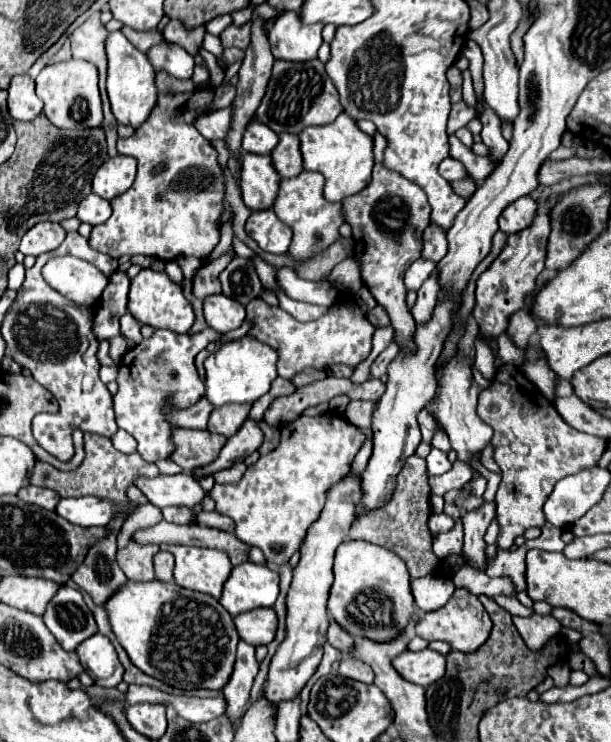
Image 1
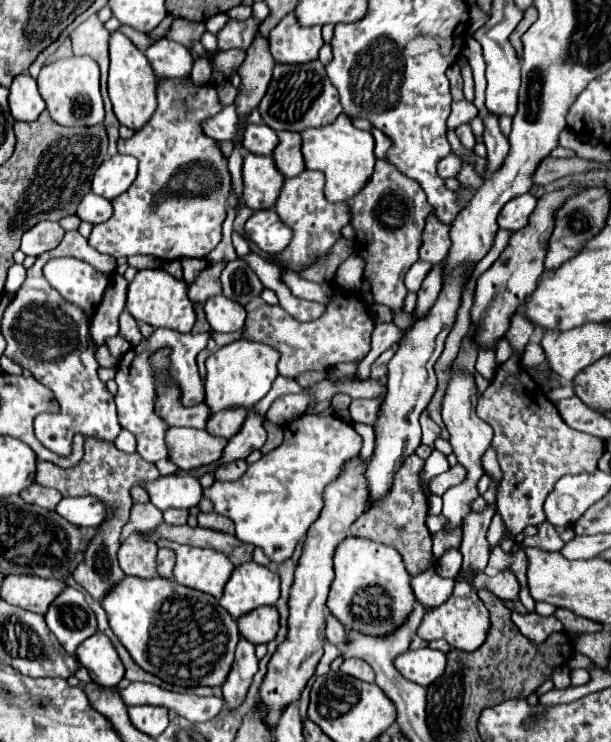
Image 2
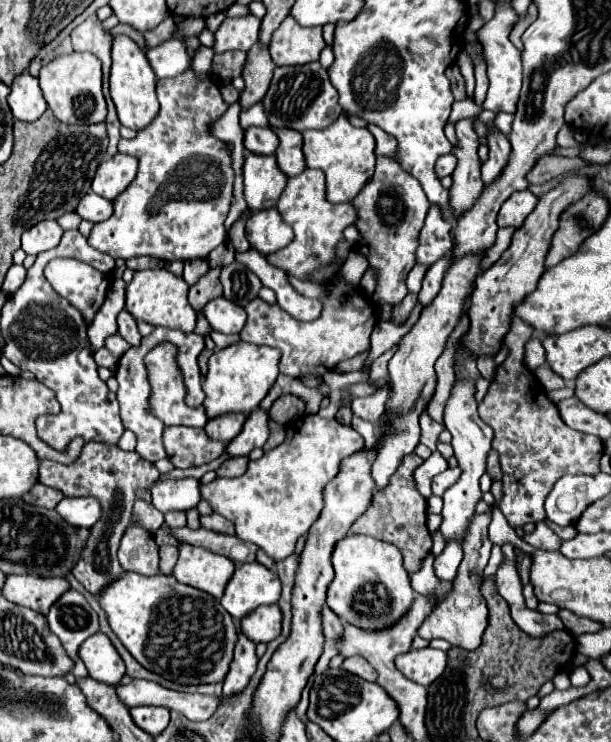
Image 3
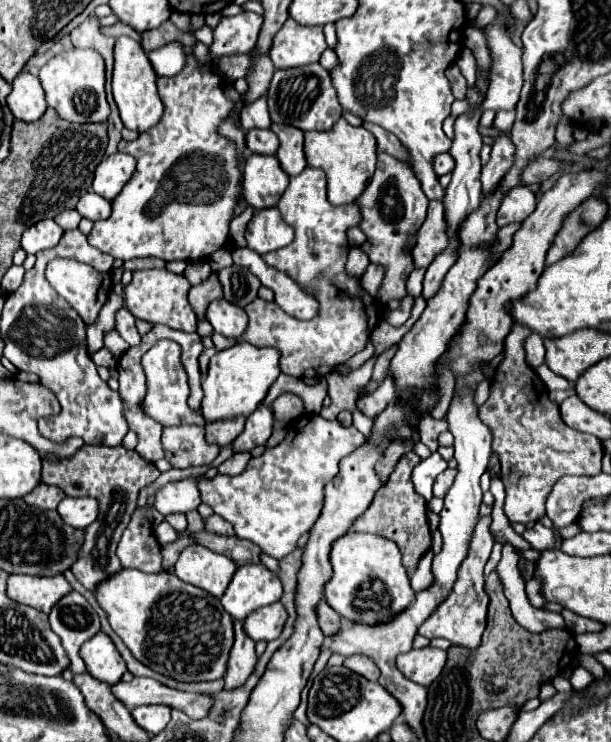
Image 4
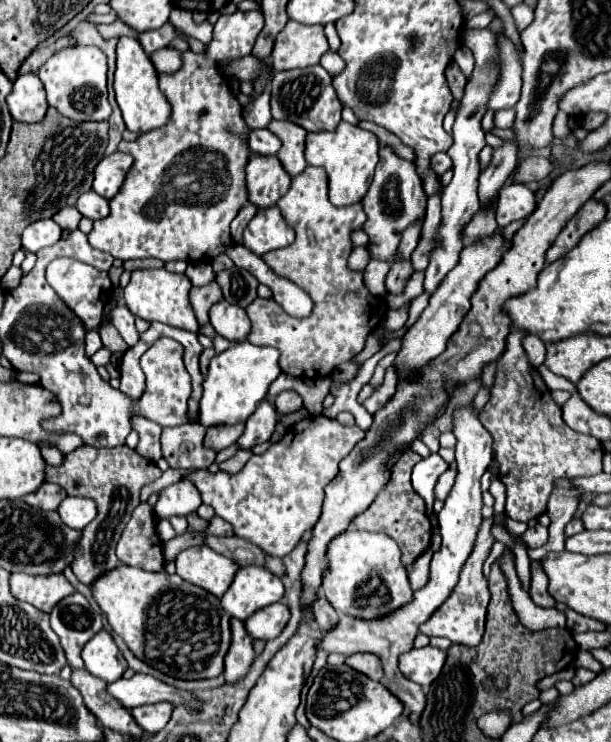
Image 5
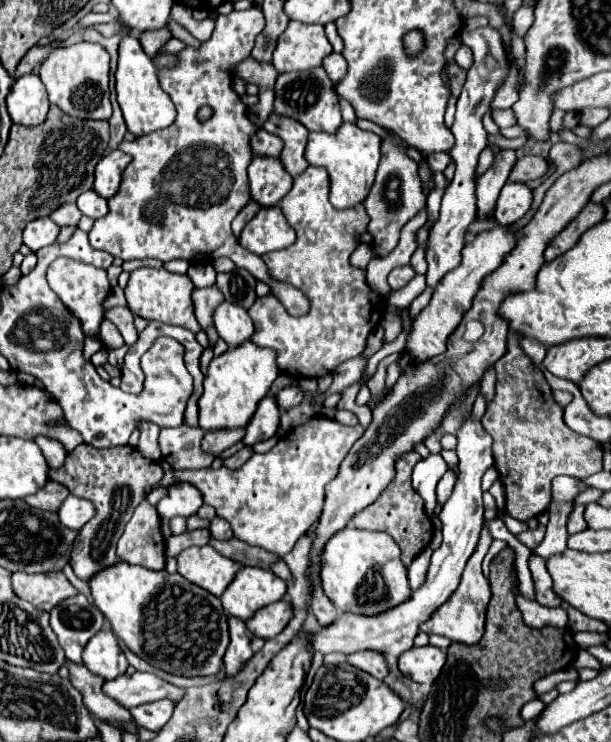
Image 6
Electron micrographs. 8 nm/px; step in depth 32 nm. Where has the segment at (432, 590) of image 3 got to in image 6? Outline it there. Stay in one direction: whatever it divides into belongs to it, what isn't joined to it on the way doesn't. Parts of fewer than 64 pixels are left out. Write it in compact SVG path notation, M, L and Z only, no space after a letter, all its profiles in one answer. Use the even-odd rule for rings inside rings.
M426 546L416 558L414 562L410 564L408 568L408 580L410 580L410 588L416 590L422 586L422 582L426 580L426 570L428 570L428 564L430 564L430 556L432 556L432 548Z

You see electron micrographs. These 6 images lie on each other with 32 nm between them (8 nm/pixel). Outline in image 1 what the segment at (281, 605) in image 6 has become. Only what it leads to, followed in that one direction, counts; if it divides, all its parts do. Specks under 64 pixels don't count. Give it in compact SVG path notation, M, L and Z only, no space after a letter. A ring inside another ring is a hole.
M256 608L252 612L244 612L244 616L236 616L234 624L238 634L248 644L270 644L276 636L278 618L274 608Z

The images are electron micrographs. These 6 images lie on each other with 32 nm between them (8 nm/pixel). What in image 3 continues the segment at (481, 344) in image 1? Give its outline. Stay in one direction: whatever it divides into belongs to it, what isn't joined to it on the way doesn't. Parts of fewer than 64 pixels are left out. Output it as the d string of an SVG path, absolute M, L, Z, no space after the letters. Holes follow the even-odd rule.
M480 358L478 360L478 370L480 374L486 378L486 380L492 380L494 378L494 360L492 358Z

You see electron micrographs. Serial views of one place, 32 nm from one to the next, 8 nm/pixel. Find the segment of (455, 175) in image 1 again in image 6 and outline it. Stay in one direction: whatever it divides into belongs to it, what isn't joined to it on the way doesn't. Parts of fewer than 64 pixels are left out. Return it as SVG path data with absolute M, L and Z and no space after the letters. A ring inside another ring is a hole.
M432 152L432 154L426 156L426 162L428 162L428 166L430 166L434 172L442 172L442 170L448 166L450 156L448 156L448 152Z

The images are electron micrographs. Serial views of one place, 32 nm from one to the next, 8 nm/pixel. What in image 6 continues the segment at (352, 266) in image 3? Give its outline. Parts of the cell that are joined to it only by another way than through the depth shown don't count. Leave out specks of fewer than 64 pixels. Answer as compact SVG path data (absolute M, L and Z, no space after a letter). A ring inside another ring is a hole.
M360 244L360 246L354 250L354 254L350 256L350 262L352 262L352 266L356 266L356 268L366 268L372 258L374 258L372 246L370 246L370 244Z

